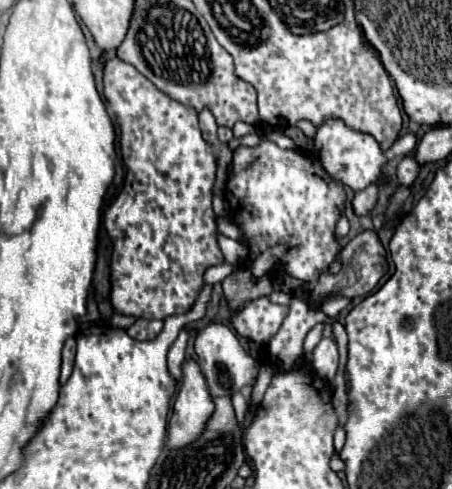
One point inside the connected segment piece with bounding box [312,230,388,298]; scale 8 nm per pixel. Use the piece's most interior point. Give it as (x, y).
(363, 259)

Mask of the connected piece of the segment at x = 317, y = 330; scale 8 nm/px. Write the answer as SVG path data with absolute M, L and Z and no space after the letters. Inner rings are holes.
M316 324L316 326L306 334L306 338L304 338L304 354L310 354L310 352L314 350L314 346L320 342L320 338L322 338L322 328L324 328L324 324Z

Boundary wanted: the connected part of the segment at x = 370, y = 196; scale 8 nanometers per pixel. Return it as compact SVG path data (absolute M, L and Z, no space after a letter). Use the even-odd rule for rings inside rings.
M370 184L364 190L354 192L354 198L352 198L354 214L356 216L368 216L374 210L376 200L378 200L378 184Z

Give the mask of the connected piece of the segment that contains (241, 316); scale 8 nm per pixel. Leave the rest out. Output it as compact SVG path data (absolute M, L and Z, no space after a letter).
M268 298L252 300L246 308L242 308L236 316L229 318L229 324L238 334L266 344L278 332L284 316L288 314L286 306L272 304Z

